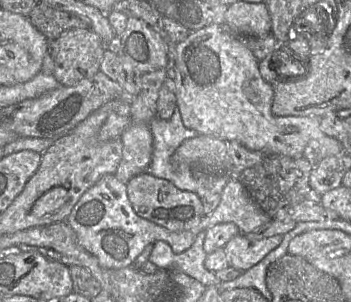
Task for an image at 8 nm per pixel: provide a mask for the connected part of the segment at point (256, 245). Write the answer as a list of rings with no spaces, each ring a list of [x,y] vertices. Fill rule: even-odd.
[[[239,233],[224,246],[229,266],[244,272],[259,263],[268,253],[277,248],[283,235],[261,240],[250,240]]]

